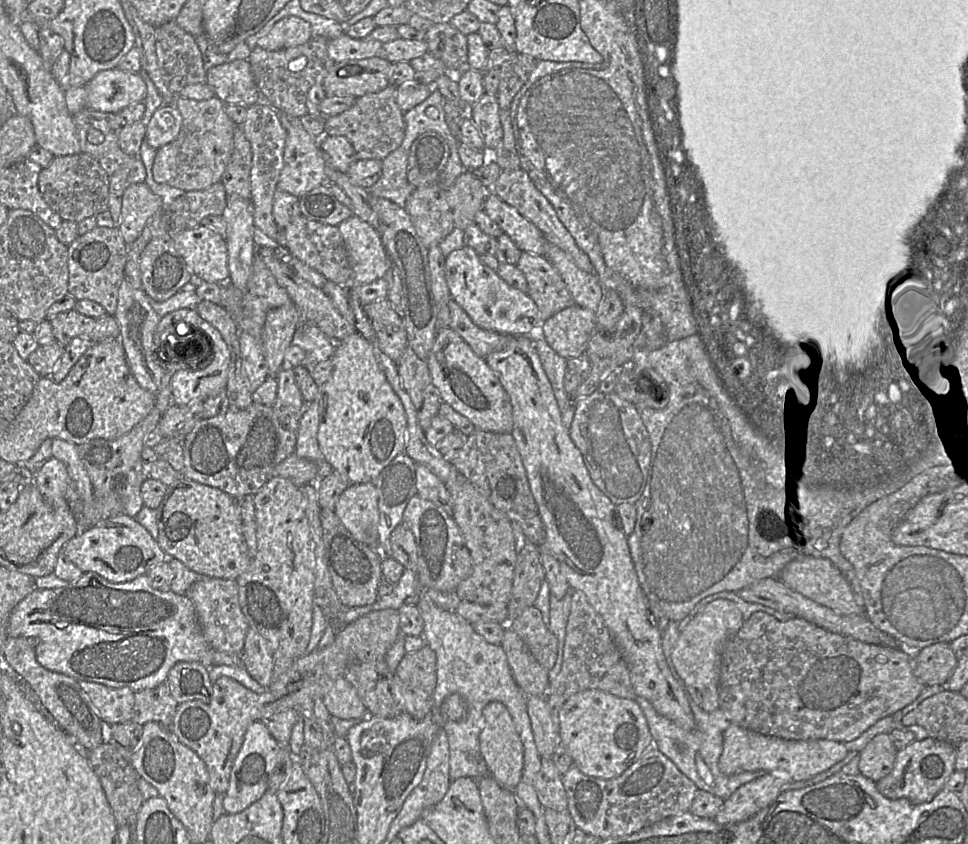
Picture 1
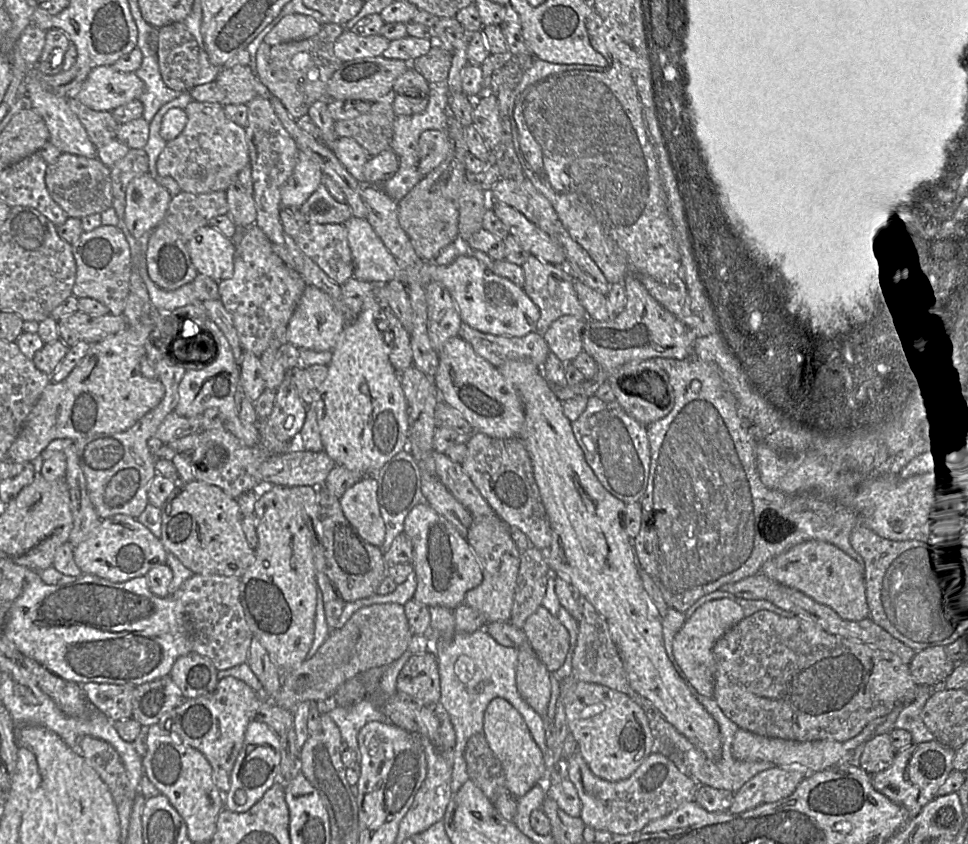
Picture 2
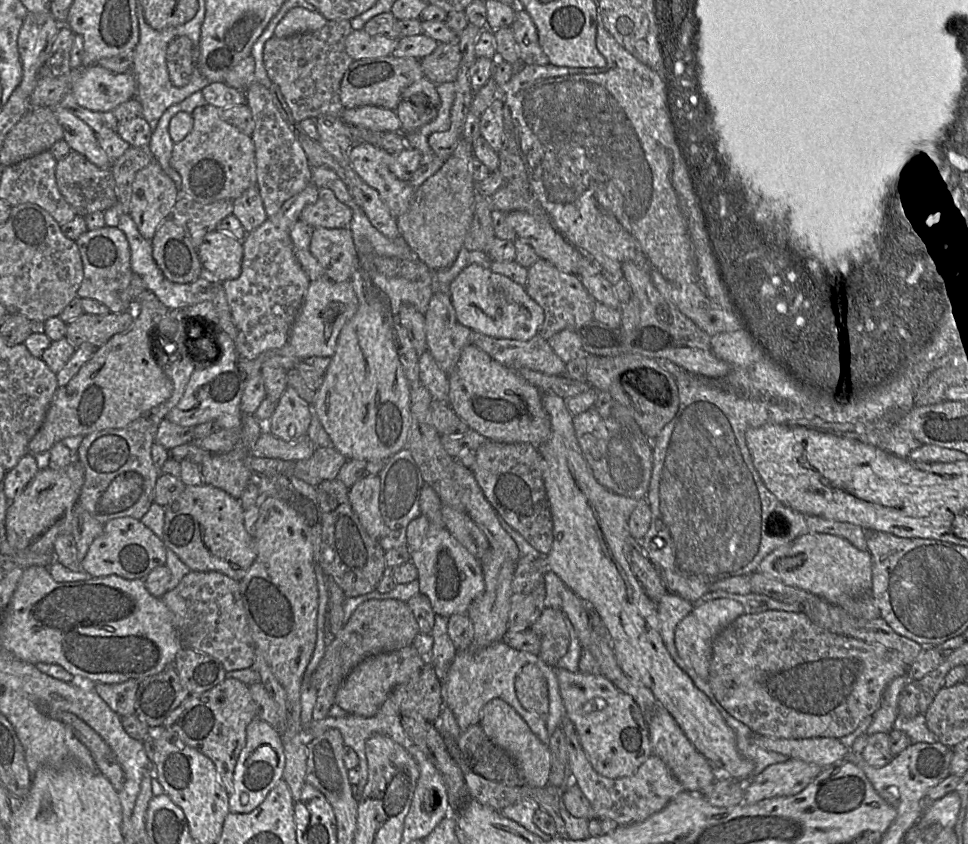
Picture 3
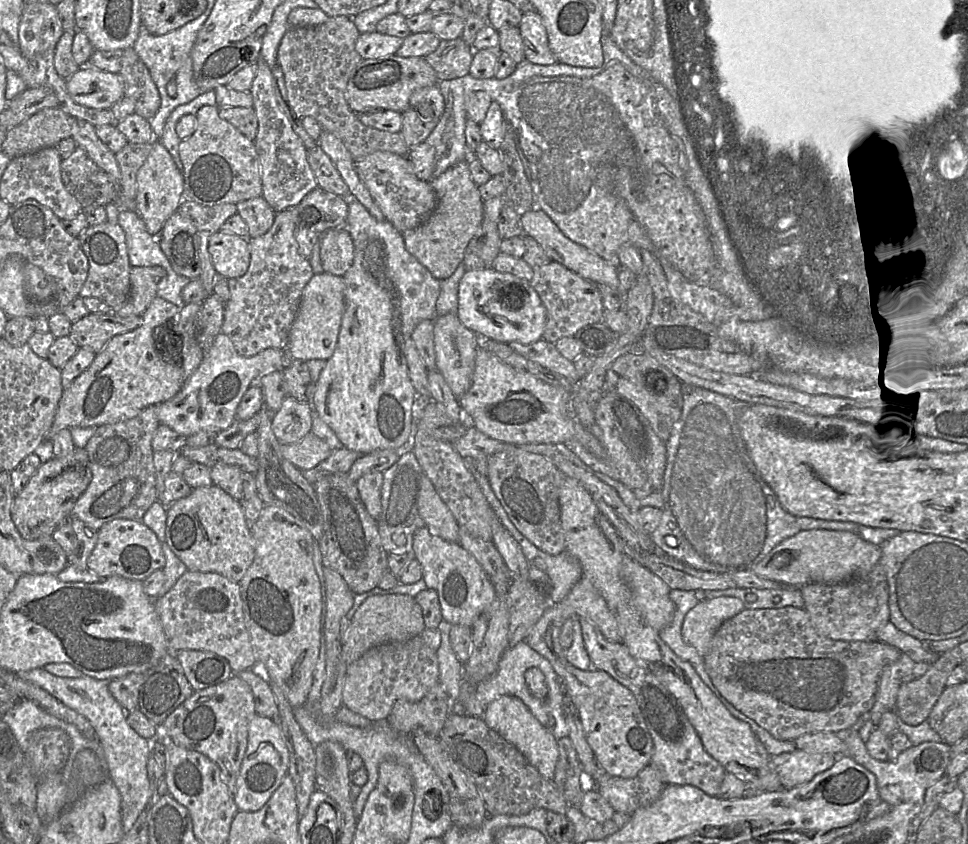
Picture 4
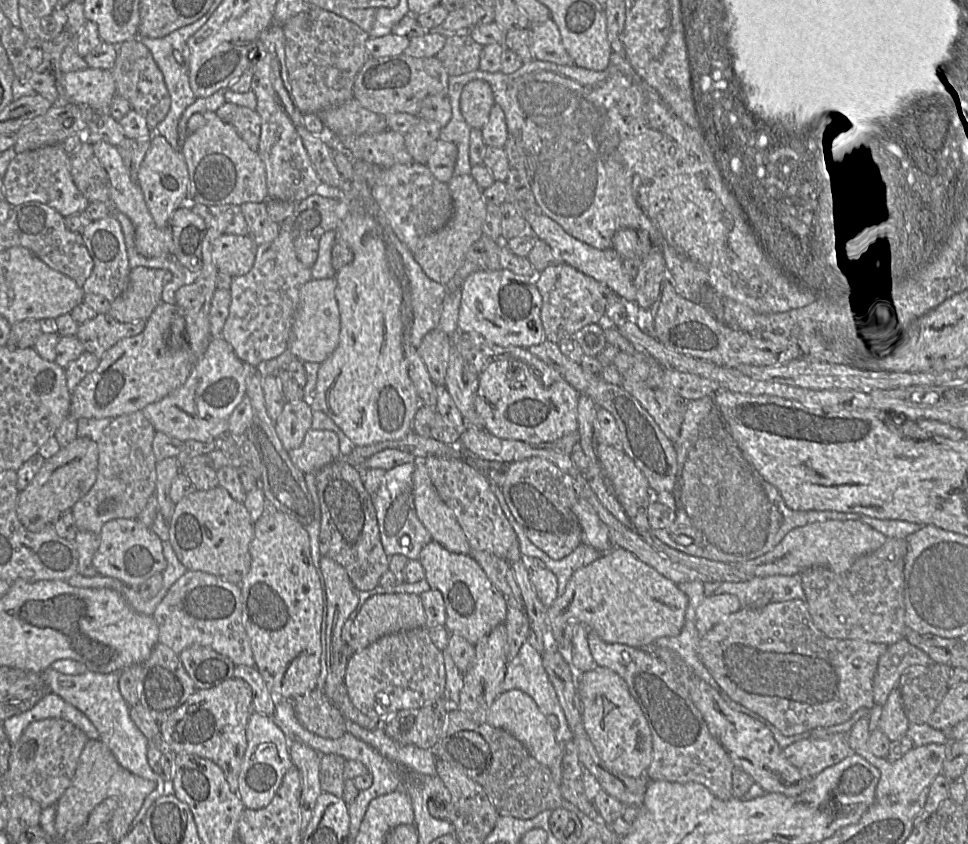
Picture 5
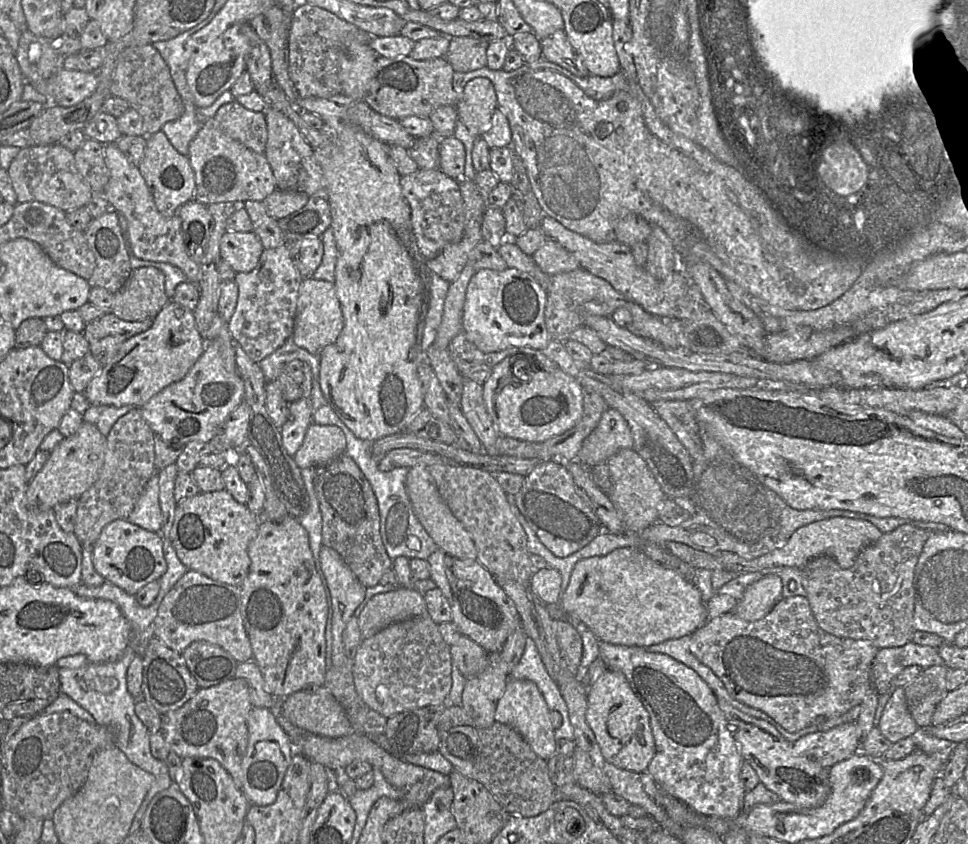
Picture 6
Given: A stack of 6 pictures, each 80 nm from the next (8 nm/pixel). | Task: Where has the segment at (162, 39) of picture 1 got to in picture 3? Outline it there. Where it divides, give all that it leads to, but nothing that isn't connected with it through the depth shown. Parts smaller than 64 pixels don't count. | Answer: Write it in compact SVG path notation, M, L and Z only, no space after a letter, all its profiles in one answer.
M186 36L174 38L166 51L169 78L176 87L184 87L193 73L192 42Z

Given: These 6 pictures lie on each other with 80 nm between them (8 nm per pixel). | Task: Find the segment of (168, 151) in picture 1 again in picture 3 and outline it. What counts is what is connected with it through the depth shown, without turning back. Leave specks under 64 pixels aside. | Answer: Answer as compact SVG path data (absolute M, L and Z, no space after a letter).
M211 104L196 107L191 113L193 126L185 138L174 143L170 165L181 176L181 195L200 203L212 203L219 200L234 200L248 188L257 184L255 148L250 136L222 118L221 110Z

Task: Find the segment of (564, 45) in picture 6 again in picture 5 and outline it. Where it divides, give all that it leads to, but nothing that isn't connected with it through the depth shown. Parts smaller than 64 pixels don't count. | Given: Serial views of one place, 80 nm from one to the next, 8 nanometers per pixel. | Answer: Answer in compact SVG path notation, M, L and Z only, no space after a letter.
M549 19L540 24L531 24L530 51L533 59L557 65L573 65L564 48L557 25Z

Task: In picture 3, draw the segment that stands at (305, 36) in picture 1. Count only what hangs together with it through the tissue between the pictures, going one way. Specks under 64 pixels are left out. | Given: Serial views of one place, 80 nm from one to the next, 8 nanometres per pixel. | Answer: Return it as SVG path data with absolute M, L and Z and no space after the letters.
M296 7L291 9L278 23L274 36L283 38L313 32L321 29L327 22L328 20L319 11L313 12L306 8Z

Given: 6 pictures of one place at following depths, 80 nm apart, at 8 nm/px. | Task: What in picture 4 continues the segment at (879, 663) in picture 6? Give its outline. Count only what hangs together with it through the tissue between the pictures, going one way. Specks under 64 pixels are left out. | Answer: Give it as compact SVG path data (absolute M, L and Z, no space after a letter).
M905 653L898 660L887 666L881 674L875 703L870 710L870 721L877 727L882 715L896 707L898 690L904 677L911 674L915 662Z

